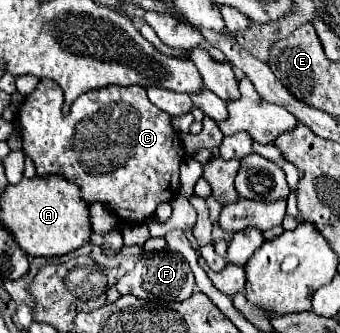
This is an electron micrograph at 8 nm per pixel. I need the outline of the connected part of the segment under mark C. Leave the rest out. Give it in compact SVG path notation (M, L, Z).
M41 80L37 84L37 88L25 96L21 108L17 110L17 126L21 126L21 140L23 140L23 152L27 158L33 160L35 164L35 170L39 176L49 176L49 174L59 174L63 176L65 180L77 184L81 188L81 196L85 202L103 202L103 204L109 204L111 210L123 218L123 222L129 222L129 224L143 224L149 220L149 216L155 214L155 208L161 204L161 202L169 202L181 188L179 184L179 164L183 160L183 144L181 140L177 140L177 134L171 126L171 116L163 110L159 110L149 98L147 98L147 92L143 86L107 86L107 88L99 88L95 92L85 92L83 96L79 96L71 106L69 106L69 112L65 114L63 112L63 104L65 104L65 98L63 98L63 90L59 88L59 84L55 84L53 80Z

